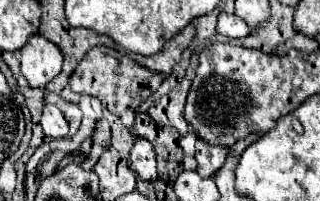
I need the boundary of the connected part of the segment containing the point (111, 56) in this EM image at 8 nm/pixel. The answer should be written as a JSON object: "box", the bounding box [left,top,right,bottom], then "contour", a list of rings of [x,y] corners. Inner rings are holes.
{"box":[70,47,166,129],"contour":[[[94,47],[86,53],[86,57],[78,63],[76,71],[72,73],[70,87],[76,93],[98,97],[102,101],[102,105],[122,121],[122,125],[132,129],[138,105],[144,103],[162,85],[164,79],[166,79],[164,73],[142,67],[126,53],[120,53],[112,47]]]}

